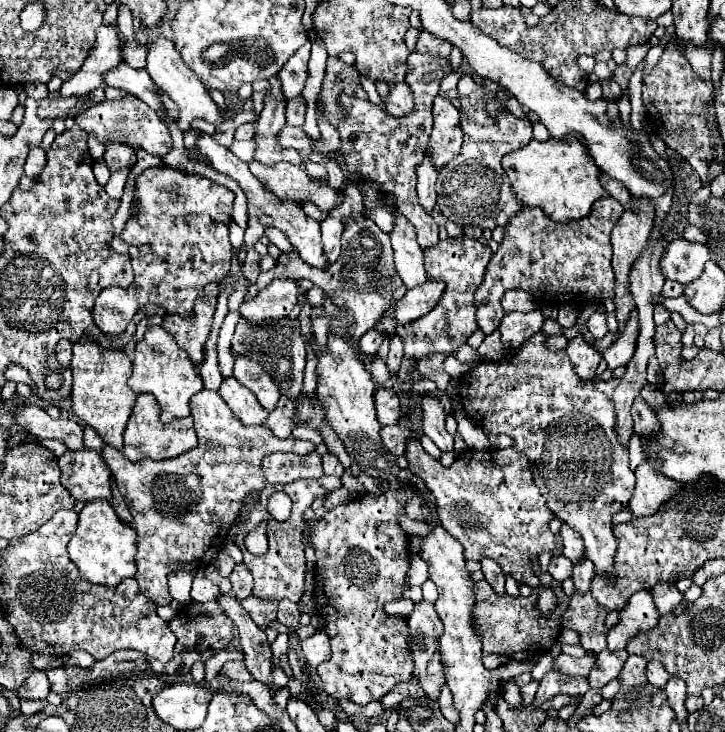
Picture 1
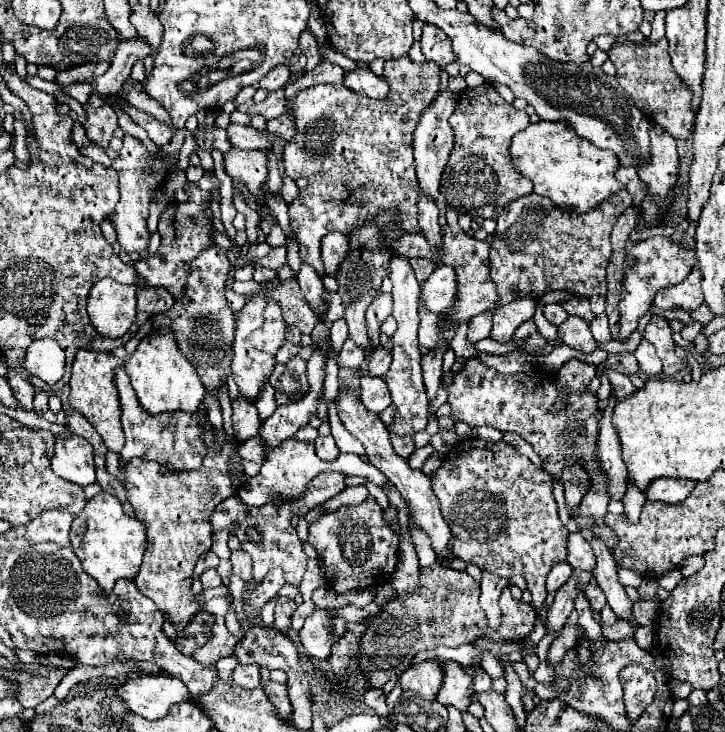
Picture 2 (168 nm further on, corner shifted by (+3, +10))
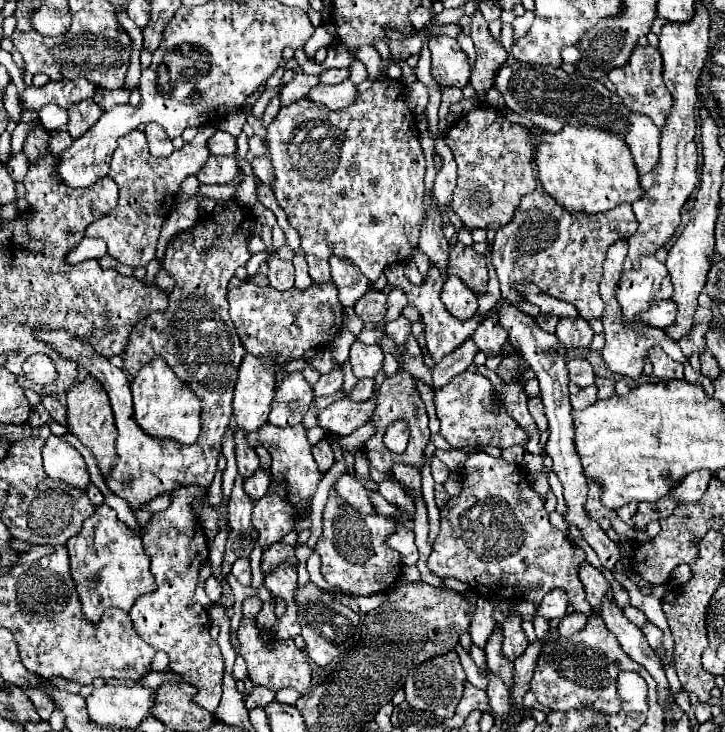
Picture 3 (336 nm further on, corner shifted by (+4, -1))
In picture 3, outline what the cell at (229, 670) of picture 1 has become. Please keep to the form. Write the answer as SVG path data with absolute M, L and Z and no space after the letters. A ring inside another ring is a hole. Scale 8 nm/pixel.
M253 686L249 696L245 698L245 706L251 710L255 706L267 706L271 700L275 698L275 692L269 688L261 688L261 686Z

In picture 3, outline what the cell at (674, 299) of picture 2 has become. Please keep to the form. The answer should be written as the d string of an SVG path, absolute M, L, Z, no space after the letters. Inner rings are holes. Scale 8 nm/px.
M657 300L657 304L651 304L651 308L641 316L641 320L649 326L669 328L677 320L677 304L673 300Z

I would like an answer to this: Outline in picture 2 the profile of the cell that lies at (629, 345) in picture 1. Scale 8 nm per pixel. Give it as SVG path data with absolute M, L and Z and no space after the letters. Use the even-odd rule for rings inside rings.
M650 237L642 243L628 245L624 257L624 279L620 289L620 333L628 337L636 327L642 315L650 311L654 295L658 289L672 287L680 283L696 265L694 251L682 249L678 243L672 243L668 237Z

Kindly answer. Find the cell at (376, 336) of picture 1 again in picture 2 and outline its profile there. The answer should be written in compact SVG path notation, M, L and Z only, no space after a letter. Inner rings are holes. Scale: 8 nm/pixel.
M346 339L342 351L338 353L338 367L360 367L360 363L366 359L366 353L354 345L354 341Z

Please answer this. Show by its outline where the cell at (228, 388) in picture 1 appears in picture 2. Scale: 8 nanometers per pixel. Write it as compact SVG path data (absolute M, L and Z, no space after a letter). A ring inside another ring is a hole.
M238 397L232 403L232 409L234 409L232 421L234 421L236 439L242 443L242 441L248 441L250 437L256 437L256 433L260 431L262 423L258 421L258 411L254 409L254 405L250 405L248 401L242 401Z

